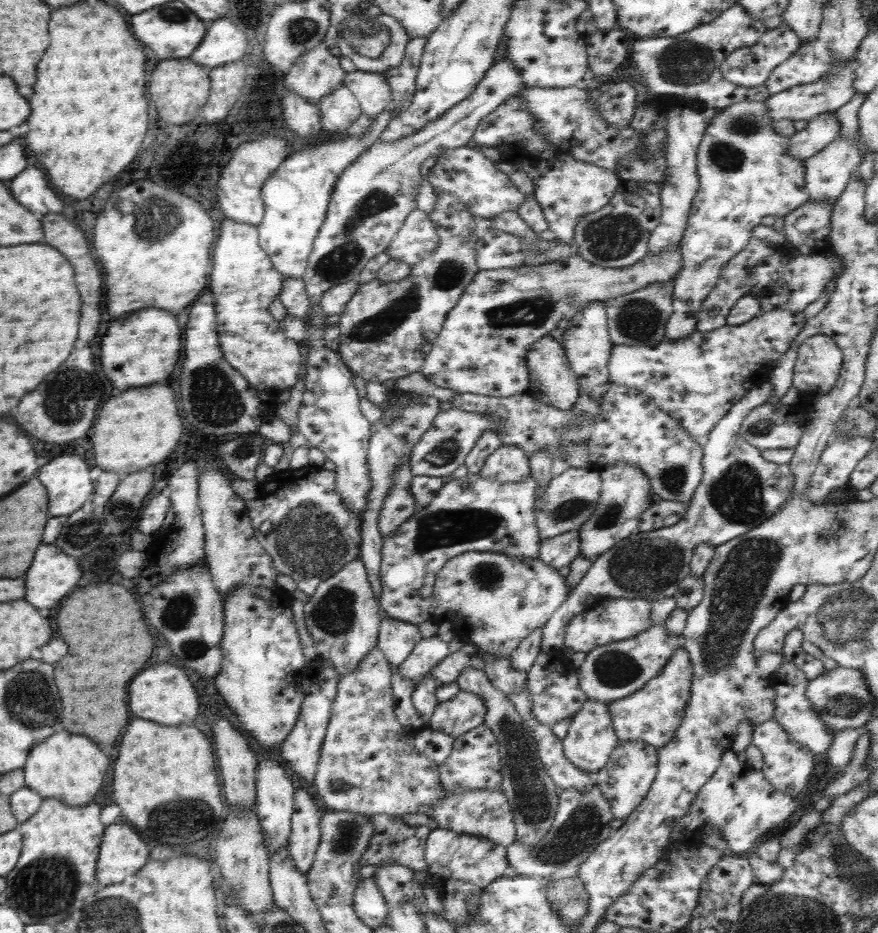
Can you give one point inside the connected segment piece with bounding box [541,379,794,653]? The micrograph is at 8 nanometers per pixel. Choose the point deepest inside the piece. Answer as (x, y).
(739, 490)

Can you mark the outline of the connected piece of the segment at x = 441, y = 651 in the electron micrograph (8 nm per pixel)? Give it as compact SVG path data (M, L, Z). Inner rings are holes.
M437 635L428 639L421 639L412 649L398 668L398 674L408 680L420 681L443 658L451 653L448 642L442 641Z

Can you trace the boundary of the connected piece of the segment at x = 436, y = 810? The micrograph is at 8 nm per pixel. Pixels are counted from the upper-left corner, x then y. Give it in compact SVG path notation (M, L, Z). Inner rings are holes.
M375 646L358 665L339 679L337 696L331 706L331 715L325 734L313 780L313 788L318 798L324 802L325 810L355 812L367 816L387 814L426 814L431 821L438 822L440 829L466 833L490 839L506 848L516 842L515 824L508 797L500 790L460 789L449 795L442 787L437 775L437 765L427 756L420 754L414 746L416 732L404 728L394 714L391 685L392 666L384 653Z

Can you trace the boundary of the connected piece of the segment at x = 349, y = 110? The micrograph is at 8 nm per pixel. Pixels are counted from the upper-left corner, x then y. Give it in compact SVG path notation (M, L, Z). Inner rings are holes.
M344 85L324 97L317 105L321 128L326 132L347 132L361 115L358 99Z

